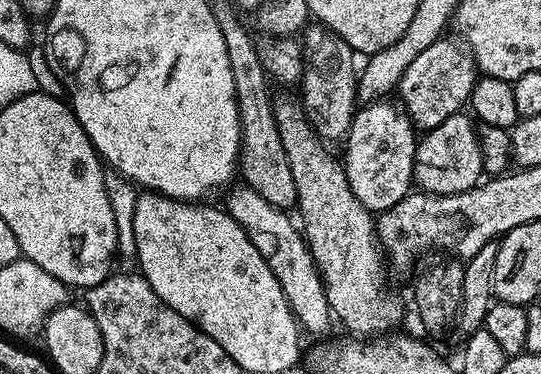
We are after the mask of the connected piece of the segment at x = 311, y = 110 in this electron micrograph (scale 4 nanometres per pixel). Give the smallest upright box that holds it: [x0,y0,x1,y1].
[301,26,357,141]

